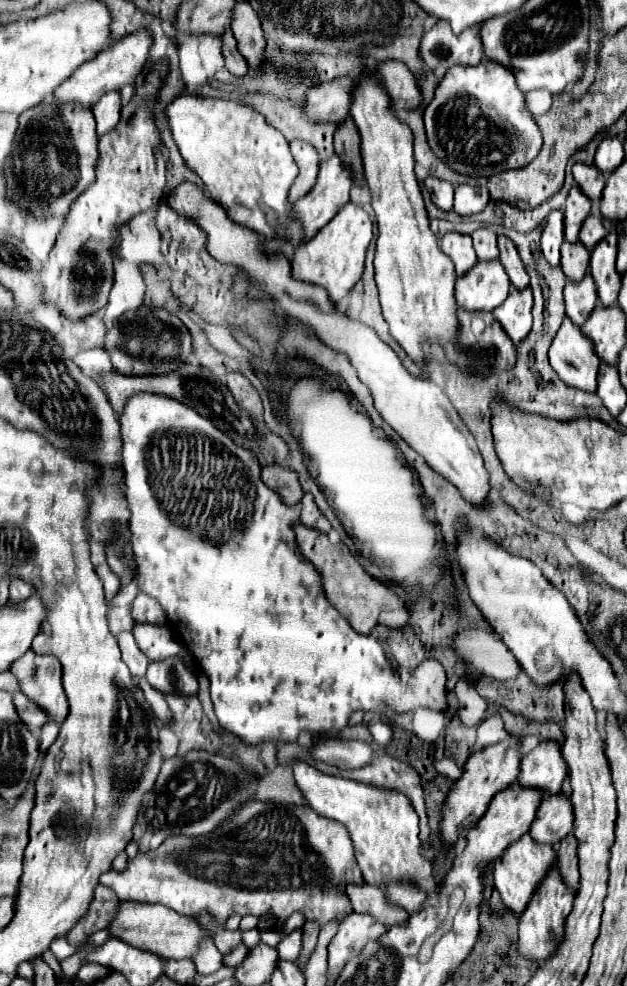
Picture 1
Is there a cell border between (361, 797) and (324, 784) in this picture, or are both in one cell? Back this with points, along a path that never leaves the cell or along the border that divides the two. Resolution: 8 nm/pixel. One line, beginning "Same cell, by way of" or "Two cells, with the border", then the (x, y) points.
Same cell, by way of (350, 788)

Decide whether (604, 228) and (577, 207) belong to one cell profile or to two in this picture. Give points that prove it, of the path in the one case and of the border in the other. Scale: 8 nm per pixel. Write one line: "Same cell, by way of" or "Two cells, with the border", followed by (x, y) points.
Two cells, with the border (578, 242), (577, 235), (580, 231), (581, 225), (584, 223), (585, 217), (589, 216), (591, 209), (593, 209), (595, 205)

